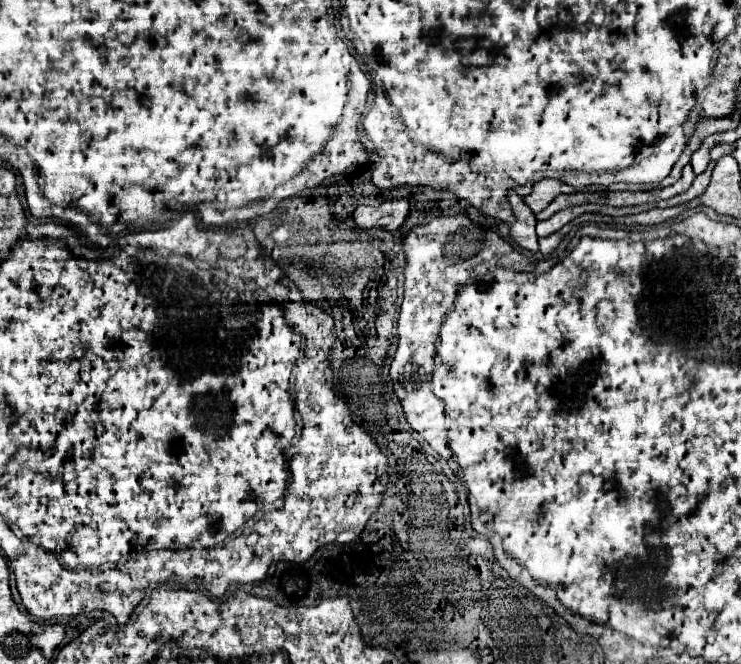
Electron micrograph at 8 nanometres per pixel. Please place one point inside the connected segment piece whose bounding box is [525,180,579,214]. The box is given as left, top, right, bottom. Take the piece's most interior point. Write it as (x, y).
(544, 191)

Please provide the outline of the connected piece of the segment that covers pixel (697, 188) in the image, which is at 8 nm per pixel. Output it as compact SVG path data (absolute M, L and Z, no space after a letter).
M713 162L707 166L707 170L703 172L703 174L699 174L695 180L693 180L693 184L691 184L691 188L687 190L687 192L683 192L683 194L679 194L679 196L673 196L673 198L669 198L669 200L665 200L665 202L657 202L657 204L653 204L653 206L659 206L659 208L667 208L667 206L677 206L677 204L685 204L685 202L689 202L689 200L693 200L693 198L697 198L697 196L701 196L703 192L705 192L705 188L709 186L709 180L711 180L711 172L713 172Z

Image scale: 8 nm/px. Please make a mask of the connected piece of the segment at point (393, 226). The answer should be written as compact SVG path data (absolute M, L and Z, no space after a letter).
M391 200L383 202L381 206L357 206L353 212L355 224L363 230L373 228L387 228L389 232L395 232L409 214L409 202L407 200Z

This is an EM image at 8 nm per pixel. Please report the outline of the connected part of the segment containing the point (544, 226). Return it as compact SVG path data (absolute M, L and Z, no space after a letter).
M569 206L569 208L565 208L565 210L557 212L553 218L549 218L549 220L545 220L545 222L537 222L537 236L549 236L549 234L561 230L567 222L571 222L571 220L577 218L579 214L581 214L579 206Z

